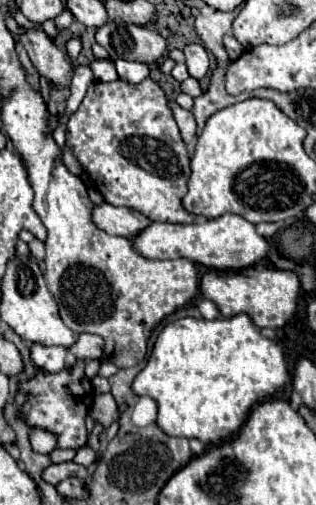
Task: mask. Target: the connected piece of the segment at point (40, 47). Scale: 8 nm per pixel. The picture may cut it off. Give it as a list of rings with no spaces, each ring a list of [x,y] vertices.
[[[41,25],[33,29],[23,29],[23,33],[19,35],[19,43],[25,47],[39,75],[47,77],[47,81],[59,83],[59,87],[51,93],[49,111],[61,115],[65,111],[65,101],[69,97],[69,81],[71,81],[71,67],[67,63],[67,57],[57,49],[57,45],[41,29]]]

